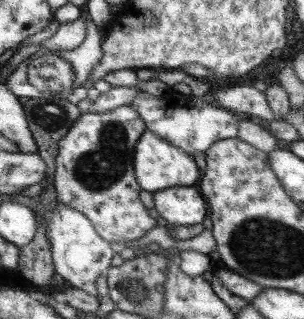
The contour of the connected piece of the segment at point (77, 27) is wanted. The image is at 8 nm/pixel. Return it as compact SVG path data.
M80 16L72 22L60 24L52 38L40 42L41 49L58 53L62 50L72 51L82 45L87 36L87 22Z

